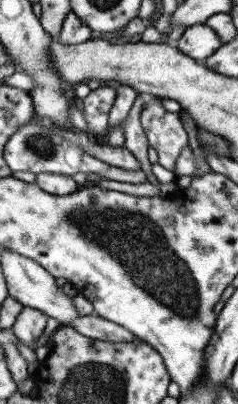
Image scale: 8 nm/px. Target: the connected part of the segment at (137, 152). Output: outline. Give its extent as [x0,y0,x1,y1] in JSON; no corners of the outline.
[122,92,159,187]

